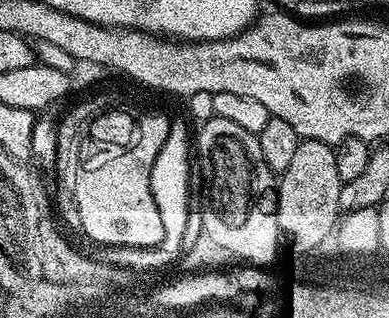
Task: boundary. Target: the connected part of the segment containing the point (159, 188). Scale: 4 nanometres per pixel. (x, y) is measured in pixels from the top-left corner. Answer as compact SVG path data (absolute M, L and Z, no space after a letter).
M176 118L167 127L164 144L157 152L150 173L152 196L160 211L160 222L163 223L165 236L157 249L134 249L132 247L118 247L114 244L91 243L86 250L87 255L94 261L107 263L119 267L158 268L168 263L174 255L177 257L183 249L185 236L190 218L190 164L192 168L192 144L188 142L188 124L182 118Z

